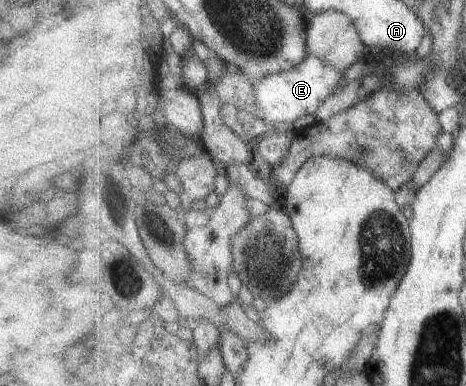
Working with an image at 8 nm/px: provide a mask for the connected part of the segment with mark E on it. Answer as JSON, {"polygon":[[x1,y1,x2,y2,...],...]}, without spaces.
{"polygon":[[309,56,291,71,267,75,265,79,254,82,255,107,259,113,256,116,274,127,275,123,290,123,306,115,314,115,325,100,333,95,333,91,341,87,339,85,343,83,346,71,331,69,331,65,325,65,319,57]]}

